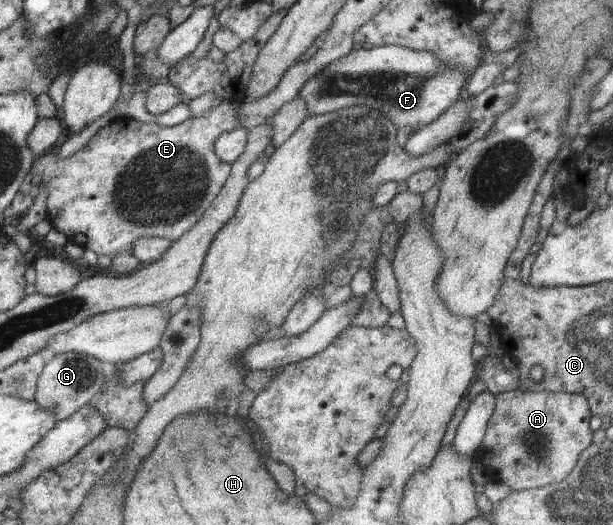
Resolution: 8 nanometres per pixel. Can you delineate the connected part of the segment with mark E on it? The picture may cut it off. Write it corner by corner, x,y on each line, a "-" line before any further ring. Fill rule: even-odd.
241,96
221,99
212,109
183,119
174,126
141,123
125,114
121,115
102,125
80,150
68,158
57,158
55,153
35,158
19,191
32,198
44,191
47,194
46,218
55,230
65,234
68,241
89,248
96,255
104,254
111,258
117,252
130,253
132,241
142,237
157,236
176,240
198,220
228,179
231,164
217,158
213,144
217,136
237,127
235,106
241,103
-
34,176
40,176
38,184
32,184

